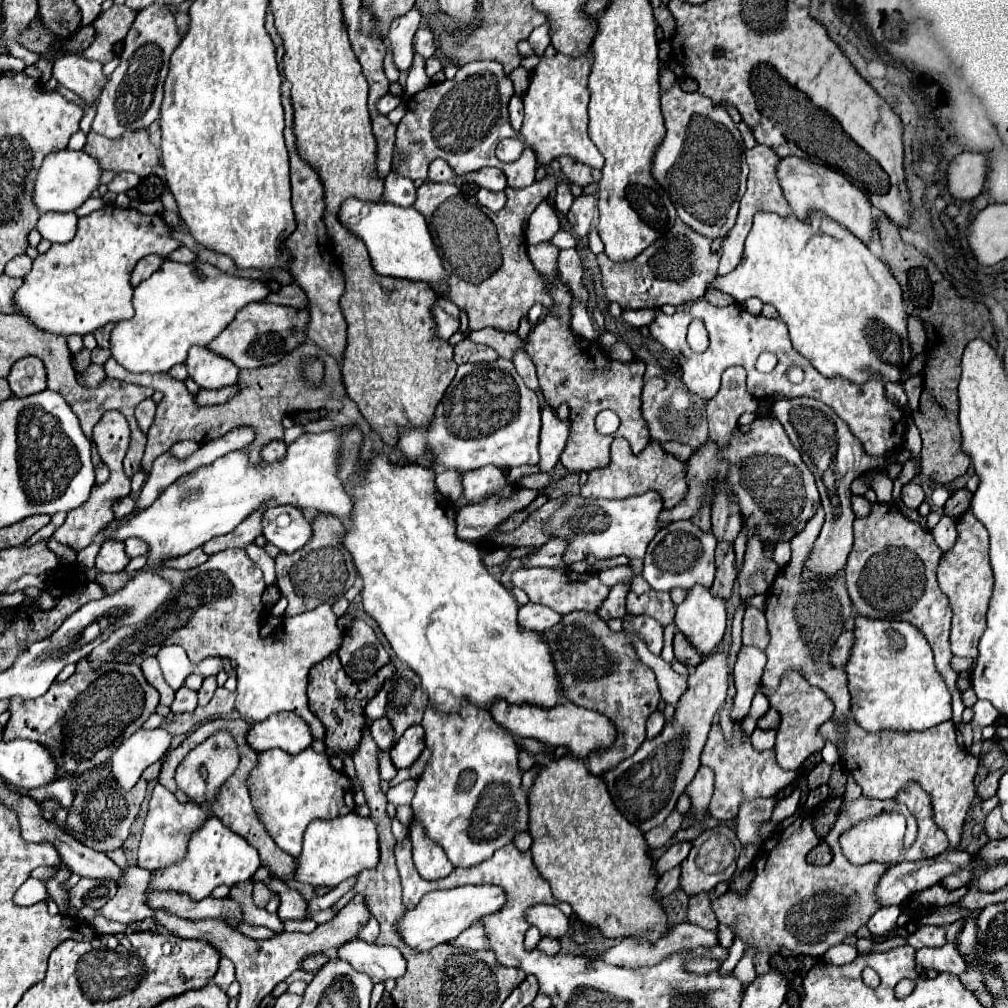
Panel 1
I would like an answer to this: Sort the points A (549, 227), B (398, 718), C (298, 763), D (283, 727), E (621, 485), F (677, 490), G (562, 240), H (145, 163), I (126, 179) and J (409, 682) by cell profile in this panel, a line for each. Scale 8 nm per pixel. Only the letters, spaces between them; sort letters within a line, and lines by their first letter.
A
B J
C
D
E F
G
H
I

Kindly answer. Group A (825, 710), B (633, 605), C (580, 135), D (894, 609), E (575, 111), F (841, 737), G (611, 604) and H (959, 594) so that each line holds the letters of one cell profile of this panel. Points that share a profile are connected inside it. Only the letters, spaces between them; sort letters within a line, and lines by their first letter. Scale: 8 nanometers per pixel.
A
B
C E
D
F
G
H

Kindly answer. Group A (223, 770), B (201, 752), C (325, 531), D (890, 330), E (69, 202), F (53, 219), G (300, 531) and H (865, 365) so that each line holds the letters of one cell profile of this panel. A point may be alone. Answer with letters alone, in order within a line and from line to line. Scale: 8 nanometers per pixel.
A B
C
D H
E
F
G

